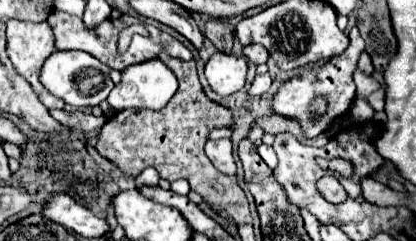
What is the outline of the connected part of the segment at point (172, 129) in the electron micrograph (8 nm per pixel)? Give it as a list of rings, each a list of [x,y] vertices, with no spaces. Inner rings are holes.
[[[161,55],[161,59],[179,81],[179,89],[173,99],[161,111],[127,109],[115,113],[101,127],[95,147],[97,152],[127,175],[139,175],[145,167],[153,165],[167,181],[187,179],[191,191],[199,193],[203,201],[223,219],[233,221],[235,225],[253,223],[247,197],[239,187],[237,177],[217,171],[205,155],[205,143],[209,141],[209,133],[217,127],[233,127],[235,119],[231,109],[211,101],[203,93],[195,61],[181,61],[169,55]]]

